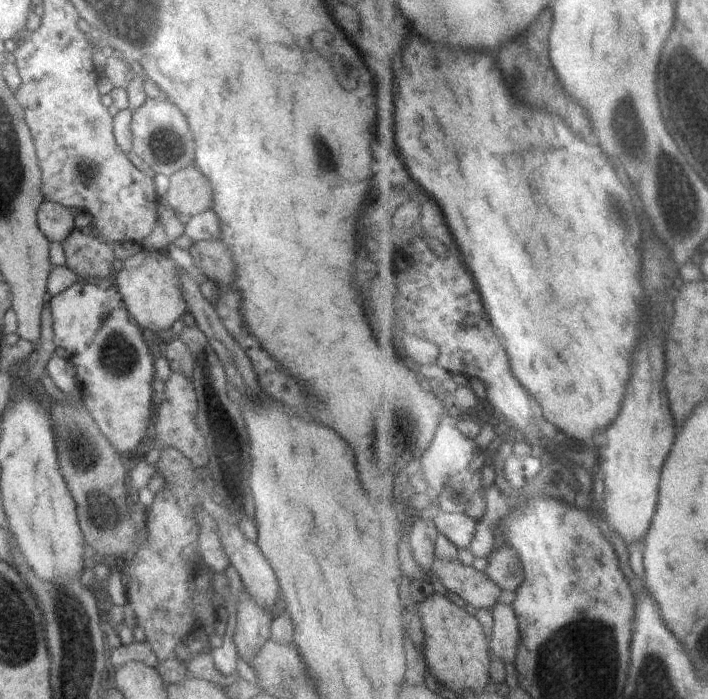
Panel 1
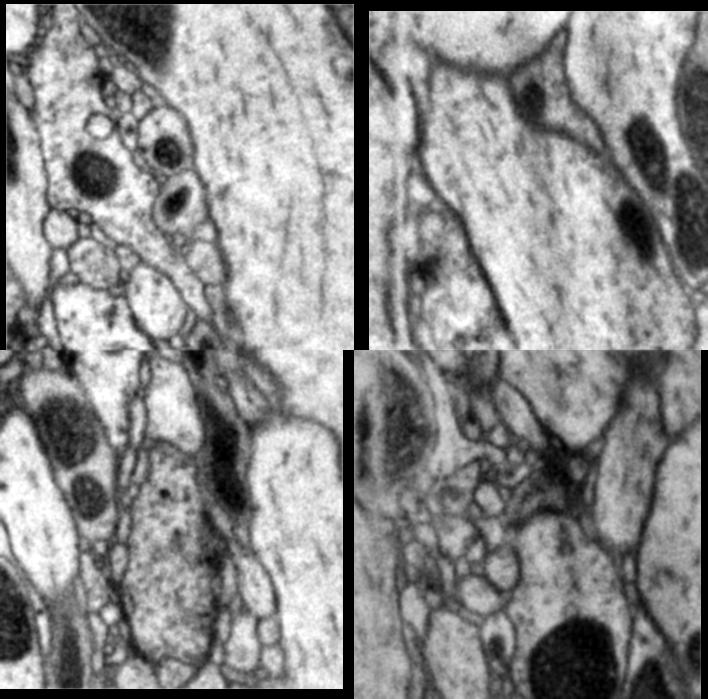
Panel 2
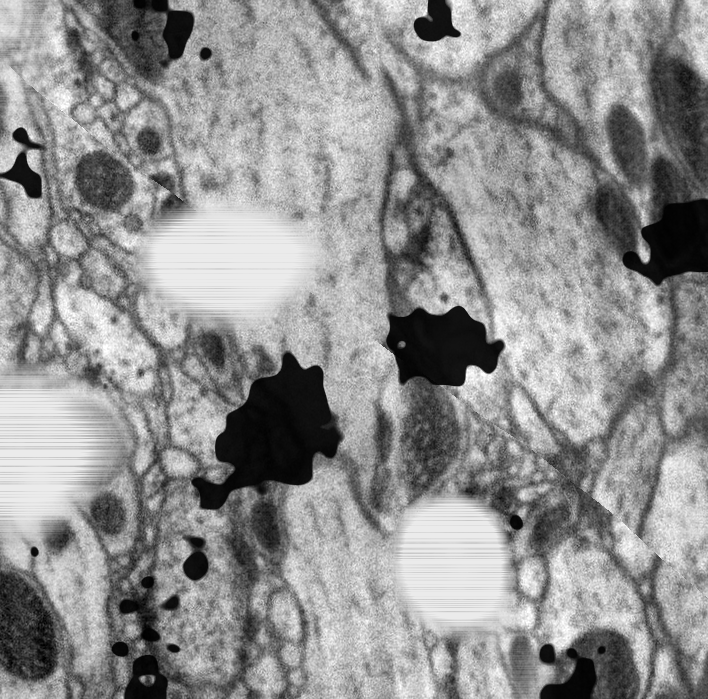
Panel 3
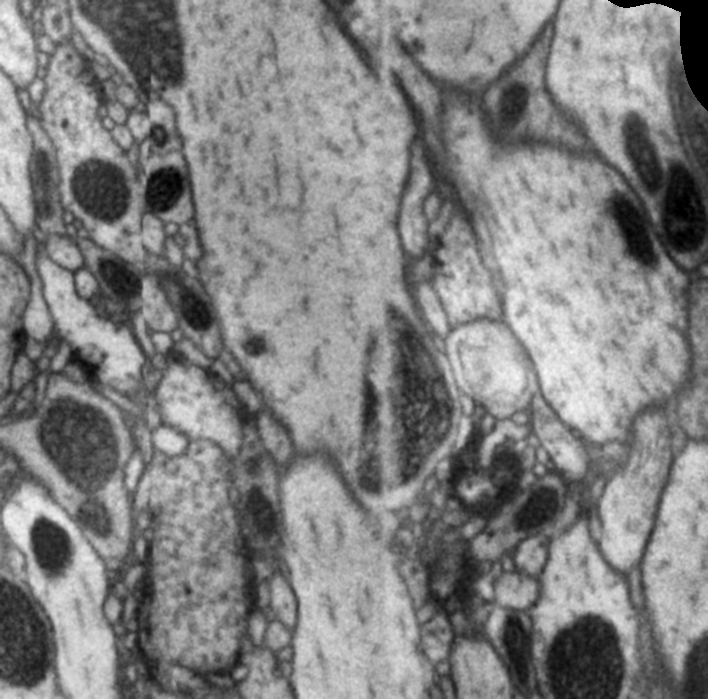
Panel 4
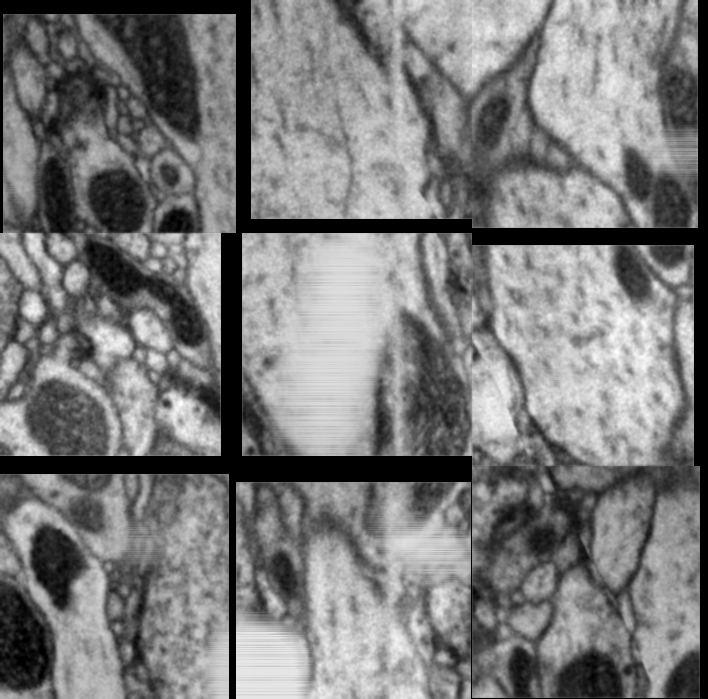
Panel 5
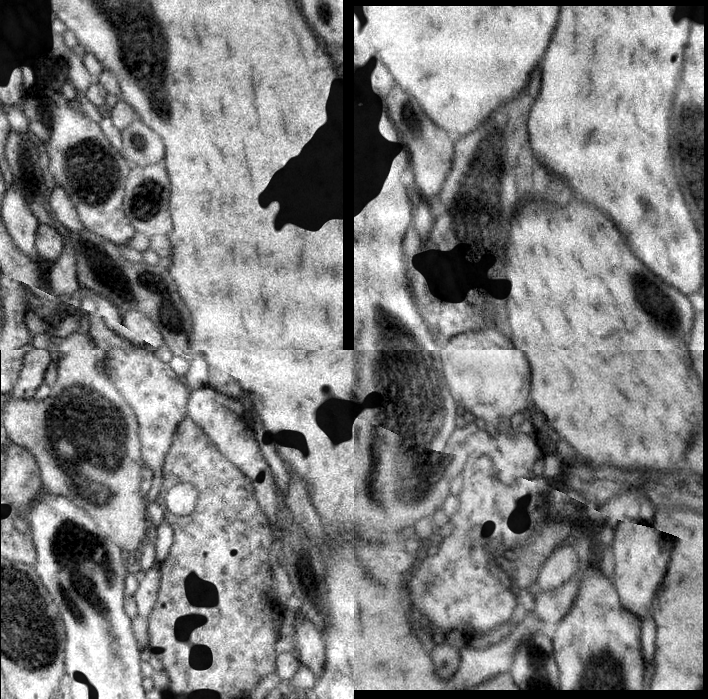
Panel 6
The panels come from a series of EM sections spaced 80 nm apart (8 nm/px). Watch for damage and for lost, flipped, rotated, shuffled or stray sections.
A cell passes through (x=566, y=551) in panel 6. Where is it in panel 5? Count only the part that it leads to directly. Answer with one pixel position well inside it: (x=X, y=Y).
(x=543, y=585)

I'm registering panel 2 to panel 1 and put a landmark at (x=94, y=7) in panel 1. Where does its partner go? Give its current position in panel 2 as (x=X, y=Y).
(x=99, y=11)

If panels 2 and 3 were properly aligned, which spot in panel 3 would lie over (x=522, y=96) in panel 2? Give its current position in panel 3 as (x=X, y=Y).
(x=496, y=76)

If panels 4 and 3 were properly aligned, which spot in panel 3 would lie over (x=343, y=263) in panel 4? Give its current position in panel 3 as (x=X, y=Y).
(x=333, y=269)

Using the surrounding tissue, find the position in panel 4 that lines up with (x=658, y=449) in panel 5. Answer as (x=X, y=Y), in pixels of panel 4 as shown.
(x=678, y=435)

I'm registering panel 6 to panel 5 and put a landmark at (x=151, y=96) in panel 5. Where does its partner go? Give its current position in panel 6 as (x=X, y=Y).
(x=119, y=65)

